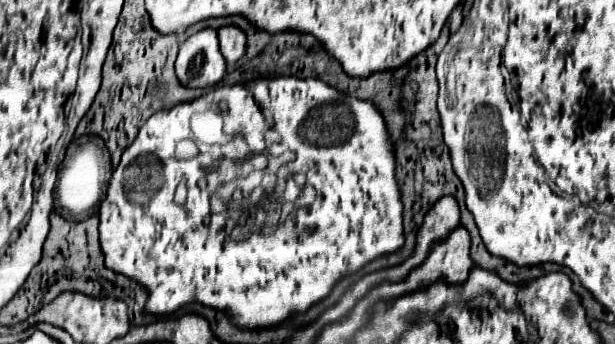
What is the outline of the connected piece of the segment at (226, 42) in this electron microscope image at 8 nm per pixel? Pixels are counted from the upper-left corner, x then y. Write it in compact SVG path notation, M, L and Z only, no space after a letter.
M224 26L218 30L218 40L220 40L220 50L226 58L226 62L238 62L246 54L248 38L244 30L238 26Z

